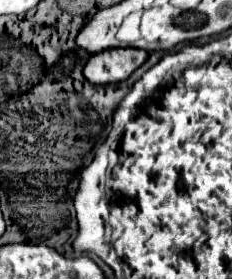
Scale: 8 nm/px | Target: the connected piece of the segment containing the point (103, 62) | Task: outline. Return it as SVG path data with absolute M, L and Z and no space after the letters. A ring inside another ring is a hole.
M111 48L87 60L83 76L91 84L123 82L147 60L147 52L139 48Z

